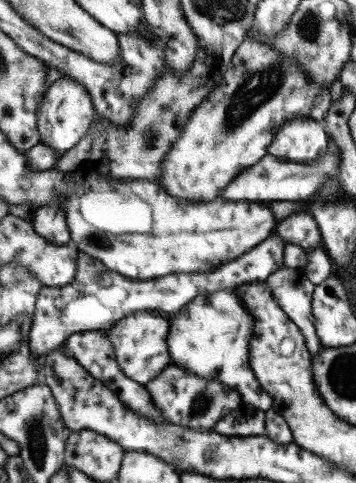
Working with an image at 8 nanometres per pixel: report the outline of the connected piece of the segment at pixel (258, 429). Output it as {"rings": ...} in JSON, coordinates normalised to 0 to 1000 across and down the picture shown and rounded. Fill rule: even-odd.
{"rings":[[[680,834],[610,870],[593,888],[624,903],[744,903],[742,853]]]}

